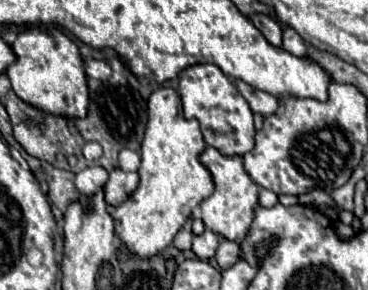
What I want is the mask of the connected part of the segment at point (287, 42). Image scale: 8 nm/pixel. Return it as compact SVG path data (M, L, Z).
M285 27L285 31L283 31L283 49L287 53L295 55L295 57L305 57L307 55L307 47L305 47L303 39L291 27Z

